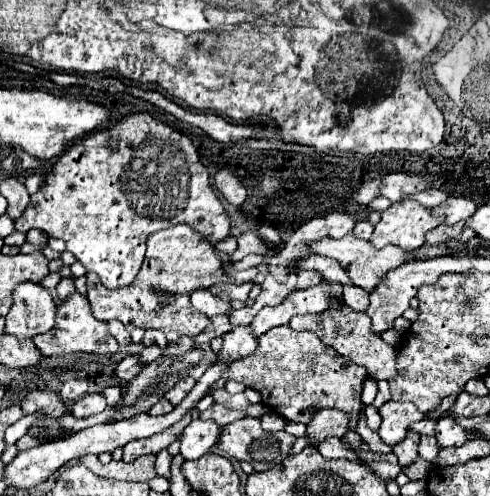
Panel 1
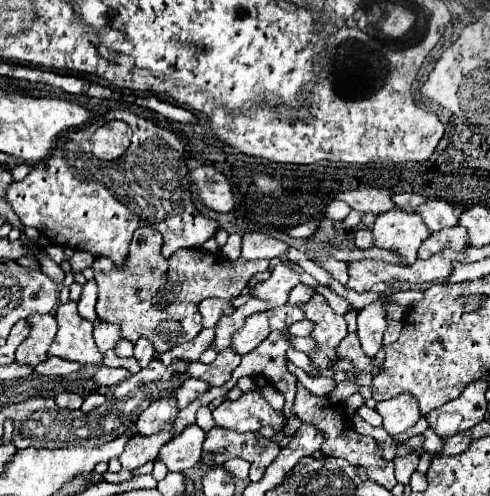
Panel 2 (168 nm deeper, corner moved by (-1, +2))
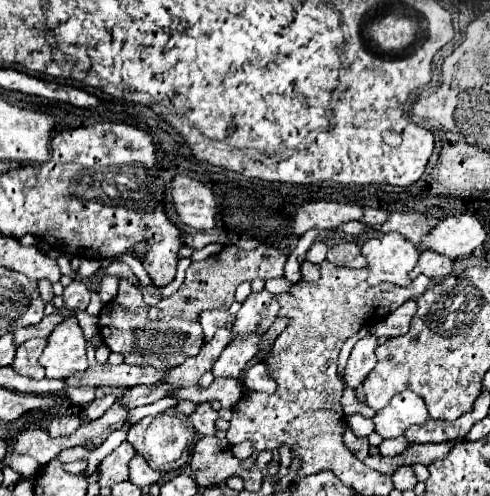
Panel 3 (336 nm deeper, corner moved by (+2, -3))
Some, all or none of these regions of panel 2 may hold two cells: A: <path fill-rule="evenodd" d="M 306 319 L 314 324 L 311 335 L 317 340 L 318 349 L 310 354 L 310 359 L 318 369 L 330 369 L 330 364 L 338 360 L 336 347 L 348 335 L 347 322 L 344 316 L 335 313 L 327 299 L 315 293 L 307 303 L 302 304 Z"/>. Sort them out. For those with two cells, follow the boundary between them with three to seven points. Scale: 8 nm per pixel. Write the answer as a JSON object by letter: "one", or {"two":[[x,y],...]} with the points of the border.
{"A":"one"}

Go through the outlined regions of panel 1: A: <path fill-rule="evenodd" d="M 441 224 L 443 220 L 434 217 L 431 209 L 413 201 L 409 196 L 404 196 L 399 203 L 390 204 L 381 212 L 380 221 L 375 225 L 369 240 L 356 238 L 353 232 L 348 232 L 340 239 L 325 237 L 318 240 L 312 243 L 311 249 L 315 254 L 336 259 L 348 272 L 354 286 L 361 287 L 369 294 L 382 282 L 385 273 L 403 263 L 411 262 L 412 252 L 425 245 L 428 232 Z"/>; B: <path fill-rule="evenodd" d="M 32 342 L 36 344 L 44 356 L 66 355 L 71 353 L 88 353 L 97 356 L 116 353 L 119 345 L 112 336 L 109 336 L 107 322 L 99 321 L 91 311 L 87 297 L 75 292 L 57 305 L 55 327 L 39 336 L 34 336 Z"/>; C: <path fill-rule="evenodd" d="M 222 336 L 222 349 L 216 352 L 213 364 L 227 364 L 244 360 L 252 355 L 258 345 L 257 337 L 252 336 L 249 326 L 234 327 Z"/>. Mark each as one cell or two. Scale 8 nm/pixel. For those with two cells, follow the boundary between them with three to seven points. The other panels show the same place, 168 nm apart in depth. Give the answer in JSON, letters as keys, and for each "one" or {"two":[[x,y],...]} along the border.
{"A":{"two":[[368,240],[378,248],[387,244],[393,244],[405,251],[411,252]]},"B":"one","C":"one"}

